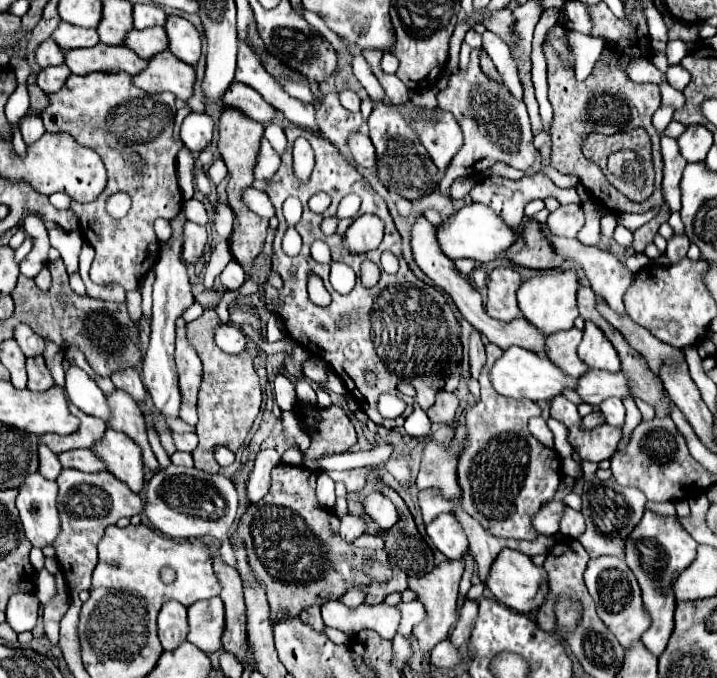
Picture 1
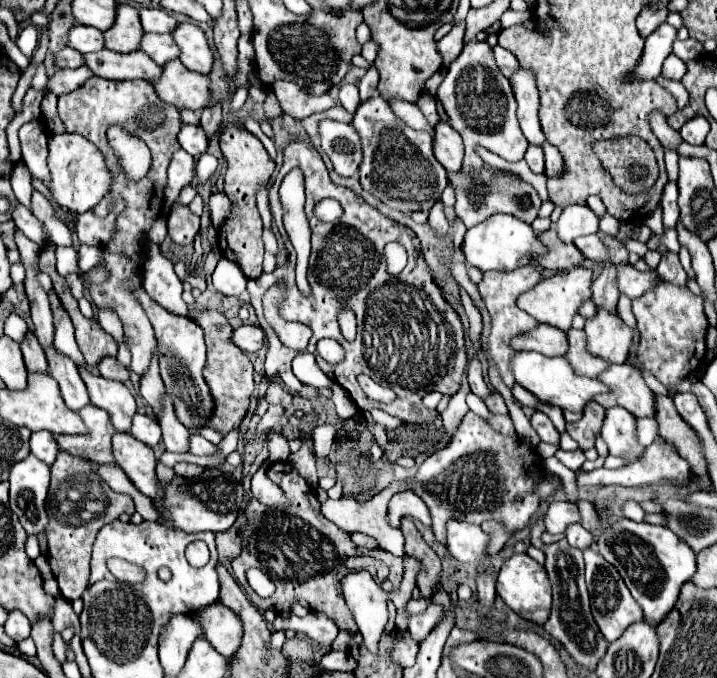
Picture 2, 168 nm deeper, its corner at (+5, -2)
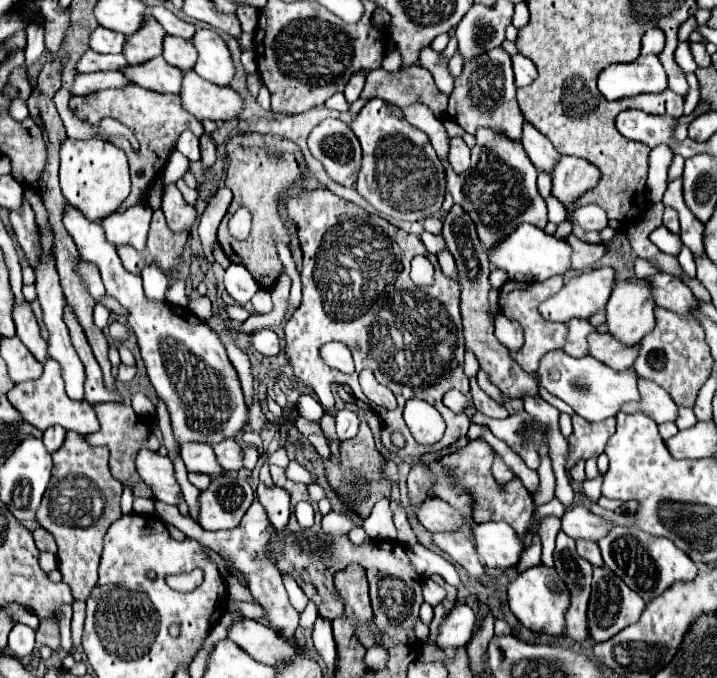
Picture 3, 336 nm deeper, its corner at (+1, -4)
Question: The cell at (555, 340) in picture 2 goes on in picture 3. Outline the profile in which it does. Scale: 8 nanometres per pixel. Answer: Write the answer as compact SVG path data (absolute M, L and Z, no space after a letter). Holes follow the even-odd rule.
M573 318L567 322L567 338L563 344L563 352L571 354L573 358L581 358L587 354L587 334L593 332L595 328L587 320L577 320Z

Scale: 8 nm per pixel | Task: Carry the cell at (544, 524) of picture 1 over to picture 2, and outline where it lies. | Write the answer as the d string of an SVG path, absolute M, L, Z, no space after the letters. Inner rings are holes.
M551 502L545 514L545 526L551 534L563 534L569 524L581 524L581 512L571 502Z

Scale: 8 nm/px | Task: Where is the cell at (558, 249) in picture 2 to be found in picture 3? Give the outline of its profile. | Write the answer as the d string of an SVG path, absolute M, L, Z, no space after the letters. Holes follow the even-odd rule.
M569 234L565 240L569 242L569 246L573 250L573 254L571 254L571 268L579 270L579 272L591 268L607 252L607 248L603 244L587 244L587 242L579 240L573 234Z

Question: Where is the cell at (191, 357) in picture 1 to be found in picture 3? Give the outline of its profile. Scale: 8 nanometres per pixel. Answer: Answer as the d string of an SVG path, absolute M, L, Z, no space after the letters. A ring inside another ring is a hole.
M71 204L63 208L63 226L75 240L79 254L99 266L107 294L129 310L127 324L137 336L151 384L169 408L175 440L179 444L217 444L225 438L235 438L247 422L247 406L237 372L231 366L217 332L187 308L147 300L141 278L123 268L117 250L105 240L99 222L85 218L79 208Z

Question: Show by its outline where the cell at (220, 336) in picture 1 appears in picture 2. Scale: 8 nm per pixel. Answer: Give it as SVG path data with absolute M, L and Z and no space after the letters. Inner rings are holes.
M243 324L233 332L233 342L243 352L259 352L265 346L265 332L261 326Z

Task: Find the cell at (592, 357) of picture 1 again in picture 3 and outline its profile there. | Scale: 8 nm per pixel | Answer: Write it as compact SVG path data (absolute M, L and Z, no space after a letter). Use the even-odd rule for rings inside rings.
M639 280L615 282L611 298L605 306L607 334L623 346L637 346L641 338L655 326L653 300Z

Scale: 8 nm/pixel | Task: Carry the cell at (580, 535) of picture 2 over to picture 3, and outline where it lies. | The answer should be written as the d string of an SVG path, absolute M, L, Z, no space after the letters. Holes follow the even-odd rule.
M579 538L579 540L577 540L577 554L579 554L581 558L589 560L593 566L601 566L601 564L603 564L597 542L589 542L589 540Z

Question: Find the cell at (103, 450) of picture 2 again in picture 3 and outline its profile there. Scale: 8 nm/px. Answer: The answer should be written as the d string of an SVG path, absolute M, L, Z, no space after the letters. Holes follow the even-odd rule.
M107 402L107 404L97 404L95 406L95 414L97 414L97 420L101 420L101 430L95 432L95 434L87 434L85 440L91 444L91 446L107 446L109 452L111 452L111 460L109 460L109 468L111 468L111 474L113 478L117 478L119 482L133 482L133 494L135 496L143 496L143 498L153 498L151 490L141 482L141 478L137 476L135 472L135 454L137 450L141 448L149 448L149 450L157 450L161 444L159 440L149 434L149 426L147 422L141 422L139 416L135 416L133 408L127 406L127 404L113 404L113 402Z

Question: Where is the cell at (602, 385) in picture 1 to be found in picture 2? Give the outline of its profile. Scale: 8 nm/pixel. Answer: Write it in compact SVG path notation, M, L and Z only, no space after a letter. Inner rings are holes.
M611 364L611 368L605 370L599 378L611 390L595 396L595 402L599 402L605 408L623 406L629 412L633 412L637 418L641 418L641 416L653 418L655 392L645 384L645 380L637 368L633 368L629 364Z

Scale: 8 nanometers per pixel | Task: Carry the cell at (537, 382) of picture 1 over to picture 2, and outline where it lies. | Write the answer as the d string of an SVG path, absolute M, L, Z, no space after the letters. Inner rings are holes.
M517 352L517 356L511 362L511 368L515 374L515 382L527 388L529 392L533 392L541 402L547 402L571 412L583 412L585 406L593 402L593 396L609 390L609 386L605 386L601 380L573 372L573 368L565 362L565 356L549 358L537 352Z

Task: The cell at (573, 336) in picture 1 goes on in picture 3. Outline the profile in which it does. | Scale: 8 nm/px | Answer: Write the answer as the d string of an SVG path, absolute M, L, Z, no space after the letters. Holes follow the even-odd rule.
M591 332L587 336L587 344L589 344L589 356L593 356L595 360L603 362L605 366L617 372L627 370L635 362L639 350L639 346L625 348L619 342L613 342L609 334L601 334L601 332Z

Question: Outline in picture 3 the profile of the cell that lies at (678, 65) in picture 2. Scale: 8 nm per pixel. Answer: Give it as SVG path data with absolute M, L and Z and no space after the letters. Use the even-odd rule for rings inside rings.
M681 42L681 44L677 46L677 50L675 50L675 62L679 64L679 68L681 68L685 74L697 70L697 64L695 64L695 60L693 60L693 56L691 56L691 50L689 50L689 42Z

